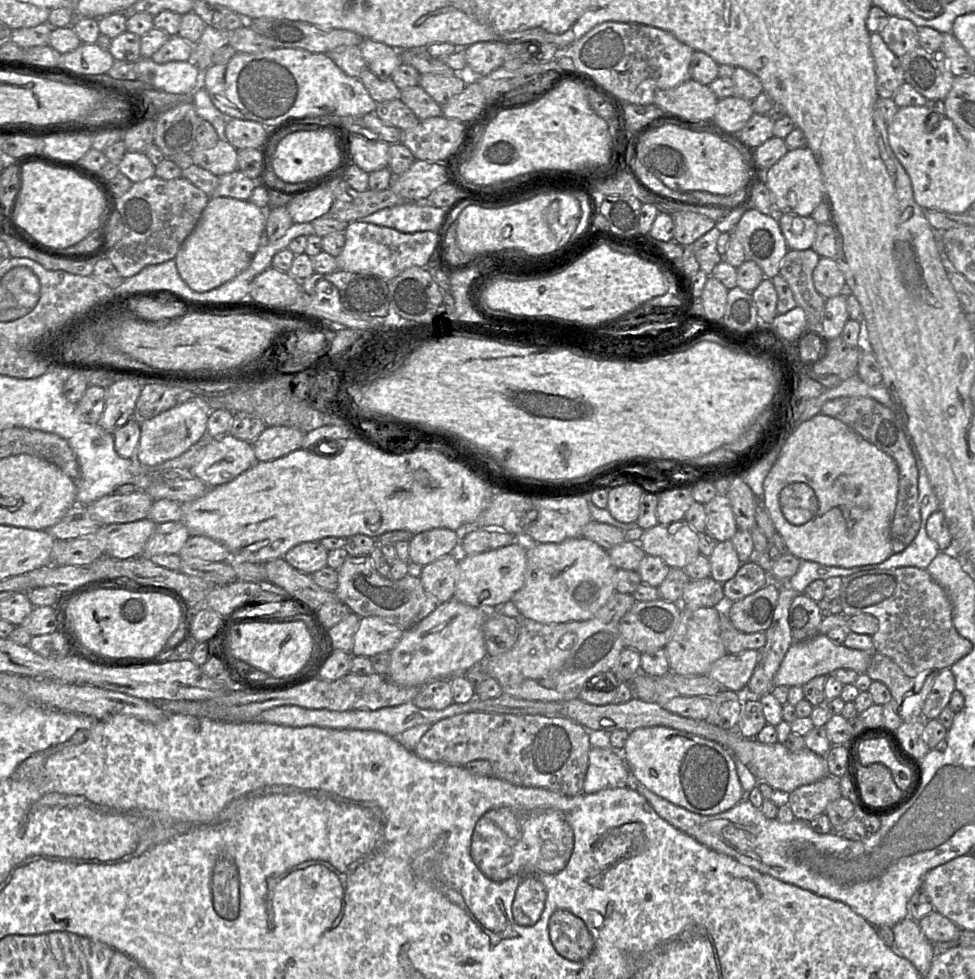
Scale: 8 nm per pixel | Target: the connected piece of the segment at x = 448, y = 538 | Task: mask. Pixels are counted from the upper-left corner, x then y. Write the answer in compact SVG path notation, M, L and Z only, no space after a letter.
M434 528L413 535L409 541L410 561L424 567L445 555L457 553L461 534L448 528Z

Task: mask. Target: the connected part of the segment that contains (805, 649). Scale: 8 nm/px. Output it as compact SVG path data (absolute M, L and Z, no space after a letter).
M818 633L803 641L794 641L773 678L773 687L803 686L817 676L829 676L841 668L852 669L863 674L866 673L871 658L872 652L848 648L844 644L833 642L827 635Z

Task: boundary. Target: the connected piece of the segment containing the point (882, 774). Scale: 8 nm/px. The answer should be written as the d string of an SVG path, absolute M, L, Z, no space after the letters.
M857 763L856 768L862 796L868 804L884 806L896 801L903 793L884 764L873 763L863 766Z

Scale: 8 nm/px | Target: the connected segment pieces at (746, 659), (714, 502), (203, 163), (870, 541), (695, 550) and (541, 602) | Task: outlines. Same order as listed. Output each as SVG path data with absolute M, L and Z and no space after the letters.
M760 650L727 653L712 664L707 675L718 681L723 689L743 695L759 661Z
M716 495L703 504L706 512L706 530L718 542L731 541L739 530L731 502L727 496Z
M195 137L195 146L191 151L191 156L193 159L193 164L198 165L217 176L231 173L238 169L238 150L235 147L233 147L228 141L222 141L219 139L217 144L213 148L199 148L198 146L196 146L196 137Z
M819 413L795 427L763 486L763 502L776 532L784 538L791 554L799 559L852 568L884 562L893 554L891 525L899 486L897 464L840 420Z
M684 519L671 524L657 523L654 527L645 530L640 546L646 555L659 557L673 568L682 569L700 555L698 533Z
M584 537L569 538L560 543L528 543L526 557L524 585L511 598L522 618L542 624L589 620L616 592L615 574L618 569L605 549Z

